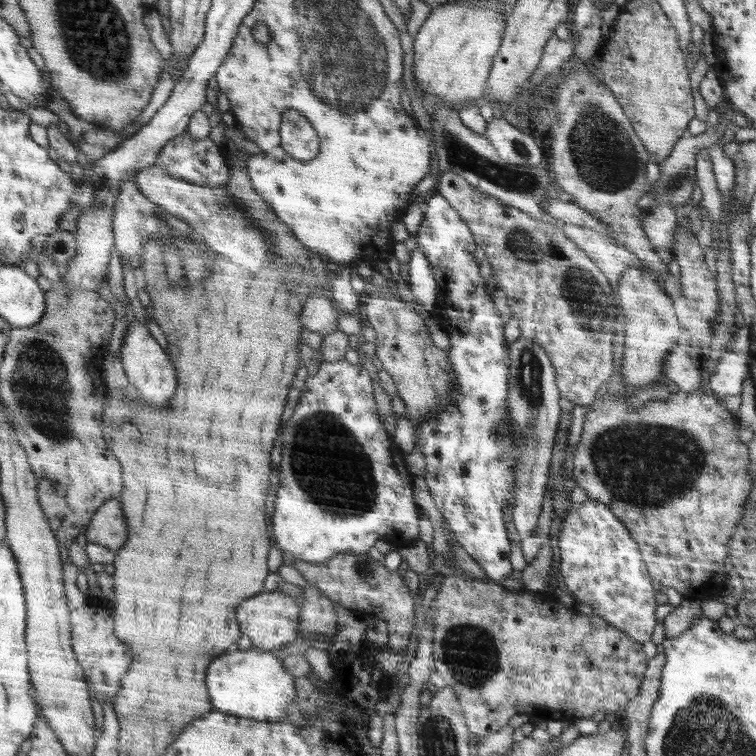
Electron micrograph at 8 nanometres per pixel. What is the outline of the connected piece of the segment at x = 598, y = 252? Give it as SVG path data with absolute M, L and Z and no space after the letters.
M566 225L562 228L562 232L582 251L589 253L590 258L598 263L598 268L610 281L617 283L620 275L628 267L636 267L641 271L648 270L635 254L590 228Z

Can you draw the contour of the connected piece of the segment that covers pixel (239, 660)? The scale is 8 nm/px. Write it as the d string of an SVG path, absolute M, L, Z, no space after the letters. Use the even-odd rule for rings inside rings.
M251 648L228 652L210 668L210 694L217 711L267 723L288 723L288 706L294 702L294 680L273 652ZM286 718L286 721L282 721Z

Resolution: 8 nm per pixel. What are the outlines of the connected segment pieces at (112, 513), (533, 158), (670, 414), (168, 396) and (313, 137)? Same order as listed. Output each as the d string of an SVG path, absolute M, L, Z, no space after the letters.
M112 499L97 512L87 532L88 540L112 550L124 548L130 536L129 521L121 499Z
M493 117L485 128L484 135L493 143L500 157L506 163L534 167L542 162L542 152L536 146L532 135L514 128L510 121Z
M700 390L696 393L687 393L684 391L675 392L668 400L649 401L642 408L631 409L629 406L628 392L622 395L606 394L598 400L593 401L586 410L584 416L583 430L581 440L576 450L569 459L569 480L584 488L588 498L597 500L602 504L609 505L614 516L622 520L630 532L634 532L634 540L642 544L642 556L646 556L646 564L650 564L650 574L656 572L656 578L665 588L675 588L685 599L694 599L697 601L707 601L708 599L719 600L723 597L720 588L726 582L726 572L724 572L724 560L726 560L726 542L730 542L731 537L735 534L739 522L743 518L744 502L747 502L752 482L748 476L748 448L741 442L738 434L738 420L728 412L725 403L719 396L712 392Z
M137 320L130 323L122 343L121 358L132 384L147 398L150 406L164 408L168 406L168 402L173 401L172 398L178 392L177 365L174 364L172 356L162 348L162 344L152 336L146 323Z
M289 108L282 116L280 128L282 145L291 157L312 160L319 153L320 141L310 121L295 108Z

